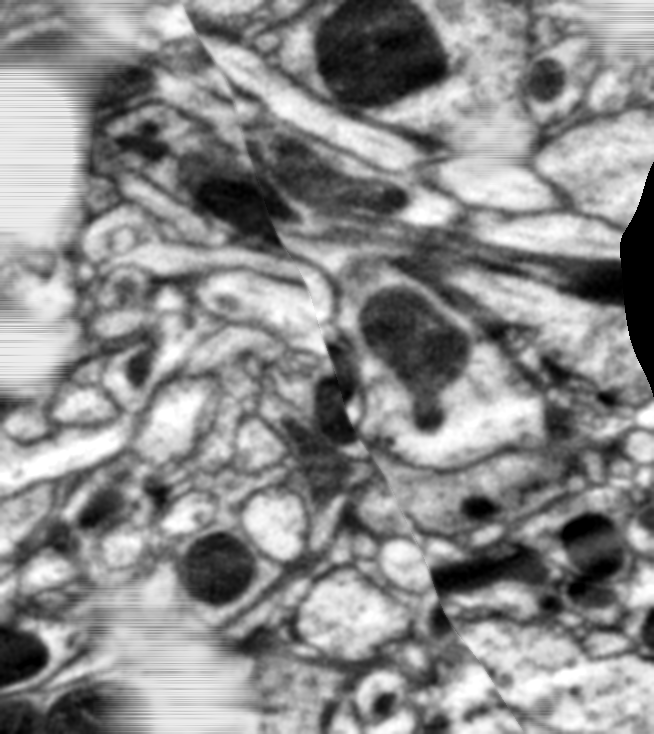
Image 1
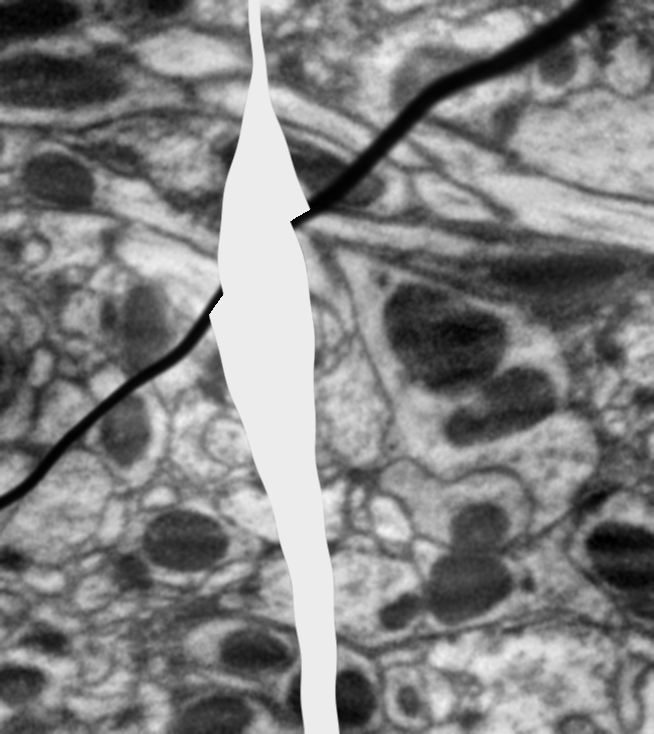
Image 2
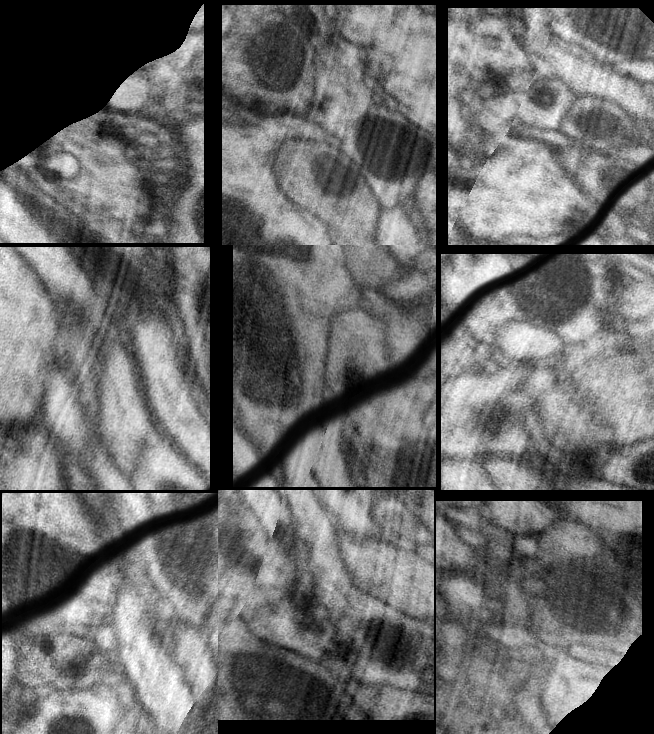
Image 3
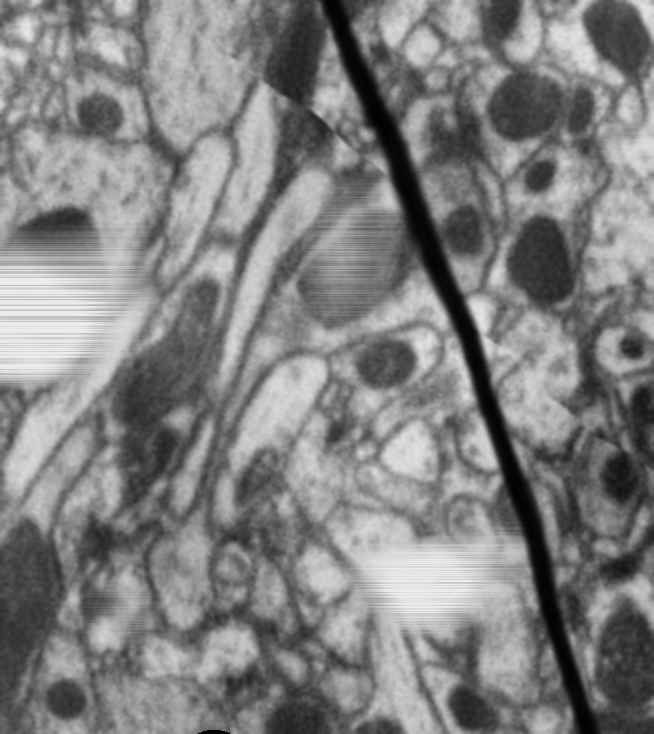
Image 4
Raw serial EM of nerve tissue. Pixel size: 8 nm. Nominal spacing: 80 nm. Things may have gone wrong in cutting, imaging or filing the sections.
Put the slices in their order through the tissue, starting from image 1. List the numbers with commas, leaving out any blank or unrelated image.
1, 4, 3, 2

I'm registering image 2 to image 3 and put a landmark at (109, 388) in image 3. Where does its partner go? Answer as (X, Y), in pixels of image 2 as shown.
(498, 207)

